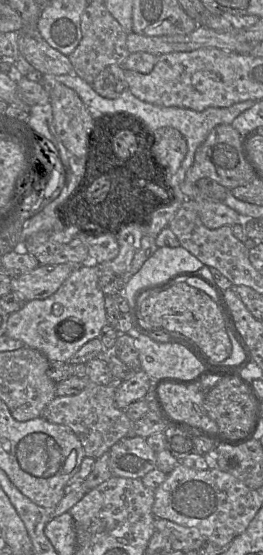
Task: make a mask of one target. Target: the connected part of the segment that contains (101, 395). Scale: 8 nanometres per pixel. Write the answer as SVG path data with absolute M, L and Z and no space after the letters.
M89 383L77 395L56 396L42 411L47 421L68 427L78 437L86 457L97 459L126 437L134 437L132 421L115 403L115 384Z

